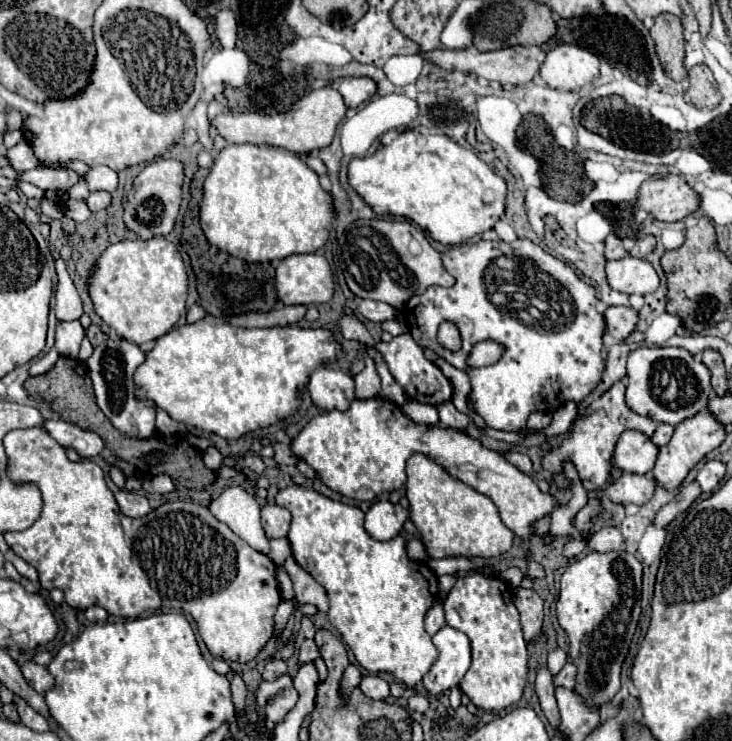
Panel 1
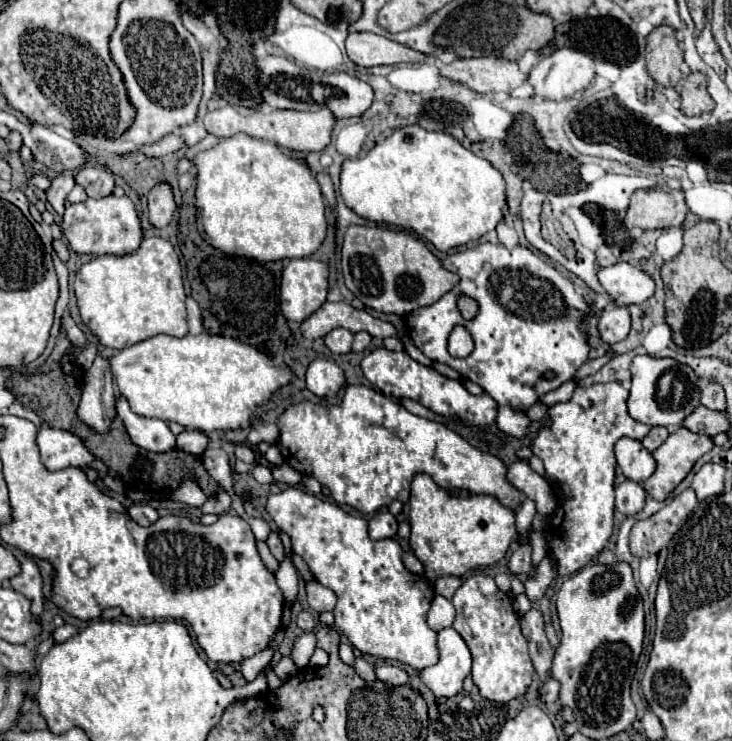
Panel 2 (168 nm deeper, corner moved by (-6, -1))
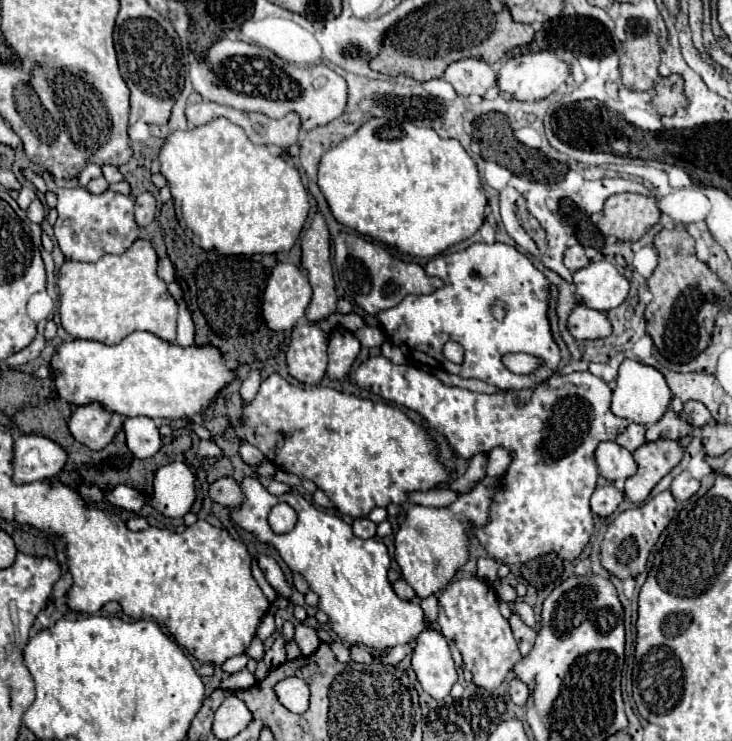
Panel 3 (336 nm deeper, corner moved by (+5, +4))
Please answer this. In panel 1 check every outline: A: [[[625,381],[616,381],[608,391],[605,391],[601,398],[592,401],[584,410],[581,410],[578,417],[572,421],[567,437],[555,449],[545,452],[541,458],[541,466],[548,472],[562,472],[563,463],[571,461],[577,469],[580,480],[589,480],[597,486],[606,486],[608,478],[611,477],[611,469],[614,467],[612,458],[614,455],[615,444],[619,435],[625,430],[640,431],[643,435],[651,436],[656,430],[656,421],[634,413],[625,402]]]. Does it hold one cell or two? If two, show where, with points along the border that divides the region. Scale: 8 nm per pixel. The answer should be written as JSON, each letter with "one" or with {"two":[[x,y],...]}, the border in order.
{"A":"one"}

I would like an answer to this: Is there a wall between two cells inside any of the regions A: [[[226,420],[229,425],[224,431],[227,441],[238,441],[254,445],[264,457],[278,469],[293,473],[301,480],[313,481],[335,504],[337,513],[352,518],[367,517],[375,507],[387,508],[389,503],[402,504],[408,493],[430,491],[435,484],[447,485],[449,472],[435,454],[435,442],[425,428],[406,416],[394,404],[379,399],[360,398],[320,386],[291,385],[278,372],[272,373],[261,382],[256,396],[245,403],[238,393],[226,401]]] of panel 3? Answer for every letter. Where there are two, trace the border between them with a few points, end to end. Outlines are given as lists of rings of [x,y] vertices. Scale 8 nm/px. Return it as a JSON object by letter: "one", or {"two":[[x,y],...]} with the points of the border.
{"A":"one"}

